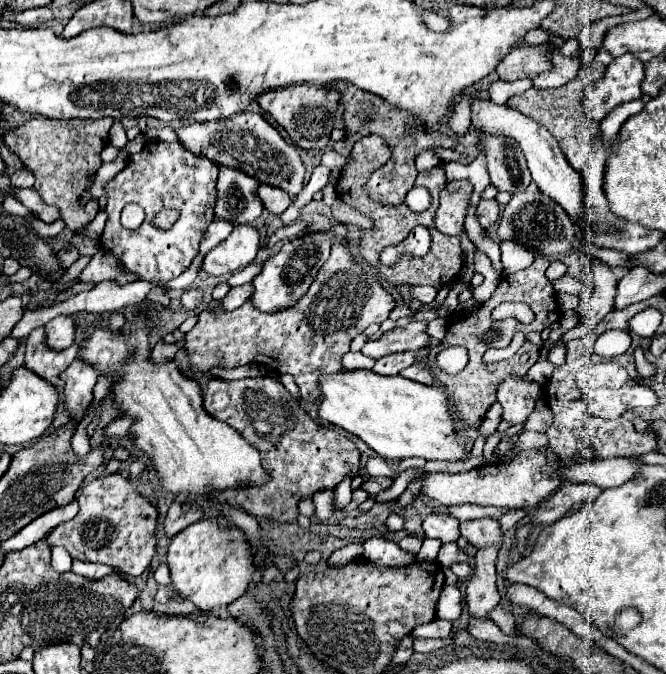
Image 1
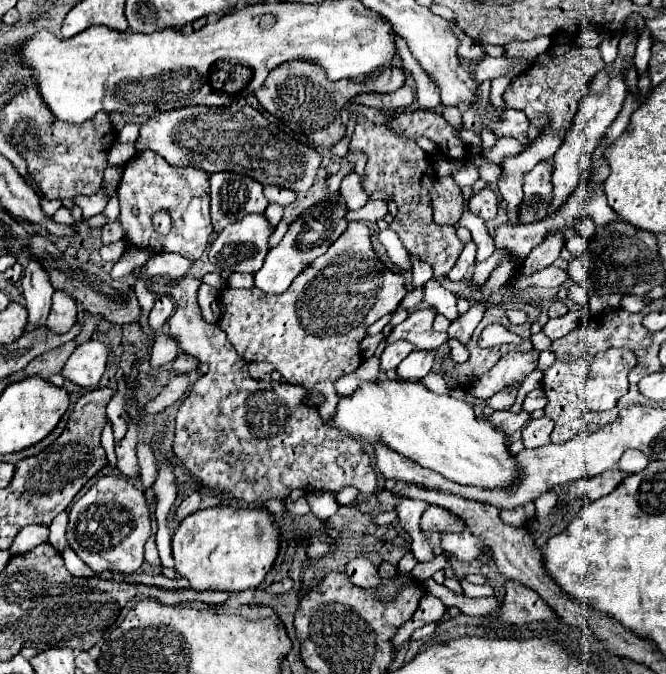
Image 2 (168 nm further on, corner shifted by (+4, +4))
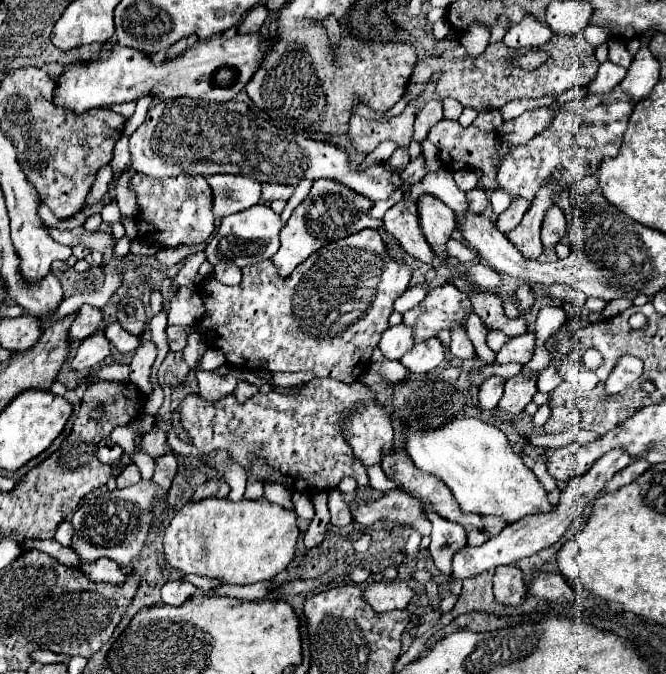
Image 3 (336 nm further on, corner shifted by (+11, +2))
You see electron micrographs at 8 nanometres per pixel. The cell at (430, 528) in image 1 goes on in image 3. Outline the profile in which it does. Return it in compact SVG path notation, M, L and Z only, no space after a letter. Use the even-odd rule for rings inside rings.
M611 450L611 452L607 452L605 456L601 456L591 466L589 472L585 472L583 476L579 476L579 478L569 482L569 486L561 492L559 504L549 514L535 514L535 516L523 518L521 522L517 522L513 526L505 526L499 536L489 538L483 546L479 546L479 548L467 546L461 552L457 552L455 558L453 558L453 578L455 580L467 580L467 578L473 578L473 576L477 576L481 572L487 572L489 568L497 568L497 566L503 566L503 564L515 564L521 558L527 558L527 556L533 556L533 554L537 554L537 552L541 552L545 548L551 548L555 542L559 542L563 532L581 514L581 510L605 488L605 484L619 470L629 466L629 462L631 462L631 456L625 450Z

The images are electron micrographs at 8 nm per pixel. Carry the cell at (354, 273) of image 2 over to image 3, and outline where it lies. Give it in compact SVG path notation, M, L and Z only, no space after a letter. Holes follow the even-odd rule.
M361 230L357 234L351 234L343 240L337 240L337 242L331 242L327 246L323 246L321 250L313 252L305 262L301 262L301 266L297 266L289 276L281 276L277 266L271 262L271 260L265 260L265 262L259 262L259 264L253 264L253 266L245 266L243 268L243 280L241 284L237 286L225 286L221 284L219 280L215 278L209 278L209 280L203 280L199 282L197 286L197 292L203 300L203 306L205 306L205 312L195 324L190 326L176 326L168 325L167 330L167 342L169 342L169 350L171 352L181 352L187 346L187 335L191 332L198 332L204 335L208 345L215 346L219 350L223 350L227 354L227 360L229 364L233 364L235 368L241 368L241 370L247 370L247 368L255 368L255 366L263 366L267 368L269 372L299 372L299 370L311 370L317 374L317 378L335 378L339 382L355 382L363 370L367 370L369 362L371 362L371 354L373 350L377 348L379 340L381 340L381 334L389 328L389 316L393 312L393 302L407 290L409 286L409 280L411 280L411 266L407 266L405 262L397 262L389 256L387 252L387 242L381 238L379 230Z

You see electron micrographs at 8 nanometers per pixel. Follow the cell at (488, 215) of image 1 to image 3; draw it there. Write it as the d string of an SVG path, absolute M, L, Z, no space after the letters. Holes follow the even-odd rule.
M473 188L473 190L465 192L465 196L467 196L469 210L473 210L473 212L477 212L477 214L485 212L485 208L487 208L489 200L487 200L487 194L485 194L485 190L483 190L483 188Z

